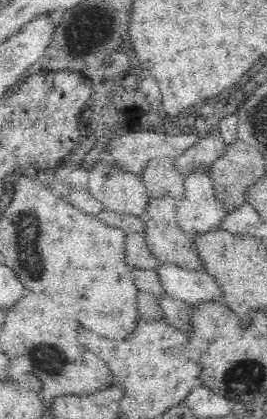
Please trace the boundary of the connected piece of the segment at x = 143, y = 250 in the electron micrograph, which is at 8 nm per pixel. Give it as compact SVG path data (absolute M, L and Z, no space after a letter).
M130 215L139 219L137 227L129 229L129 233L125 233L125 253L123 253L123 261L129 267L129 271L141 269L146 271L155 271L158 267L158 260L152 256L146 244L146 227L143 216Z

